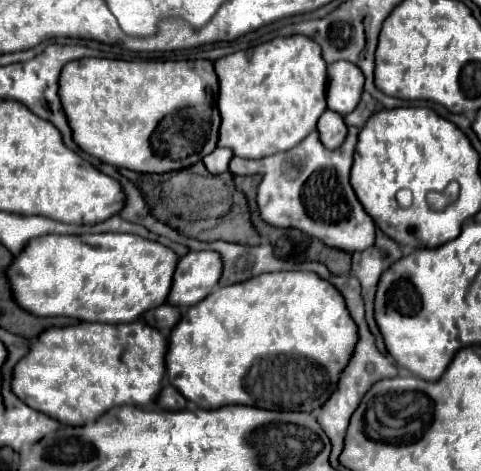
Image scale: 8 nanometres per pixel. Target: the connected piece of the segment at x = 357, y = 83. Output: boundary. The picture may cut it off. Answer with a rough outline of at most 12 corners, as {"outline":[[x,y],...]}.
{"outline":[[350,61],[328,65],[328,109],[348,115],[364,75]]}

